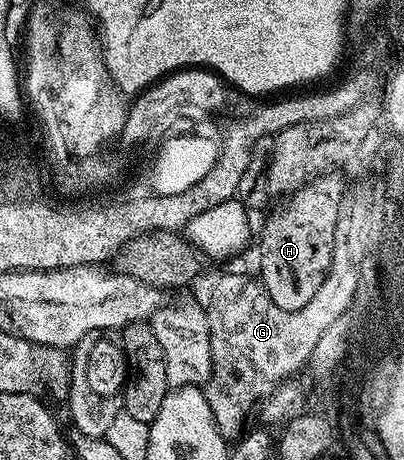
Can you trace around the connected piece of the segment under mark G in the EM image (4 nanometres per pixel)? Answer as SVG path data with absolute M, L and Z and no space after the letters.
M347 215L340 216L341 224L337 224L338 232L334 236L333 271L324 278L324 282L312 294L312 298L300 310L280 310L276 302L268 294L261 279L245 276L242 272L230 272L222 276L214 284L210 292L208 315L210 317L210 345L212 346L212 374L210 381L204 386L208 406L212 406L212 414L216 418L216 426L227 442L234 442L243 435L247 427L246 415L252 413L261 405L275 388L300 368L307 367L311 359L316 342L321 334L340 314L344 314L351 307L354 300L354 291L358 288L358 280L354 271L363 267L362 240L359 240L357 228L346 228Z

